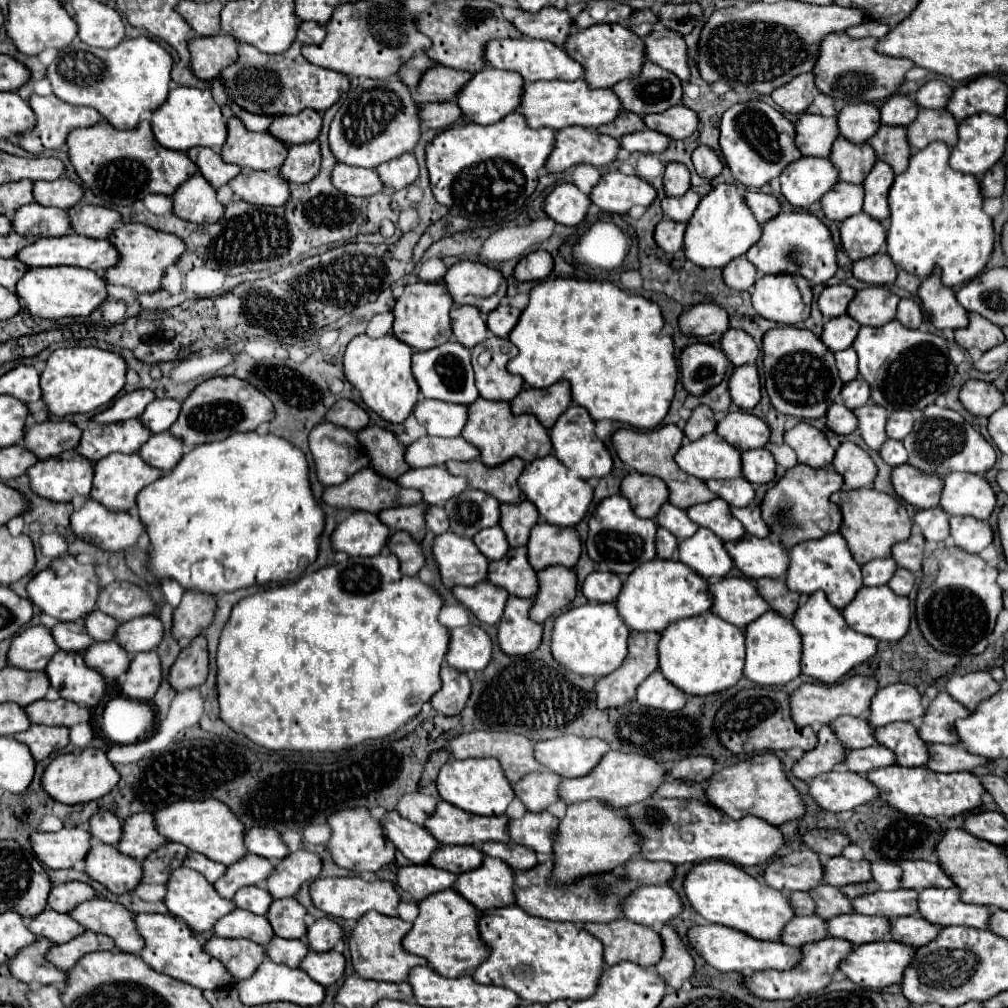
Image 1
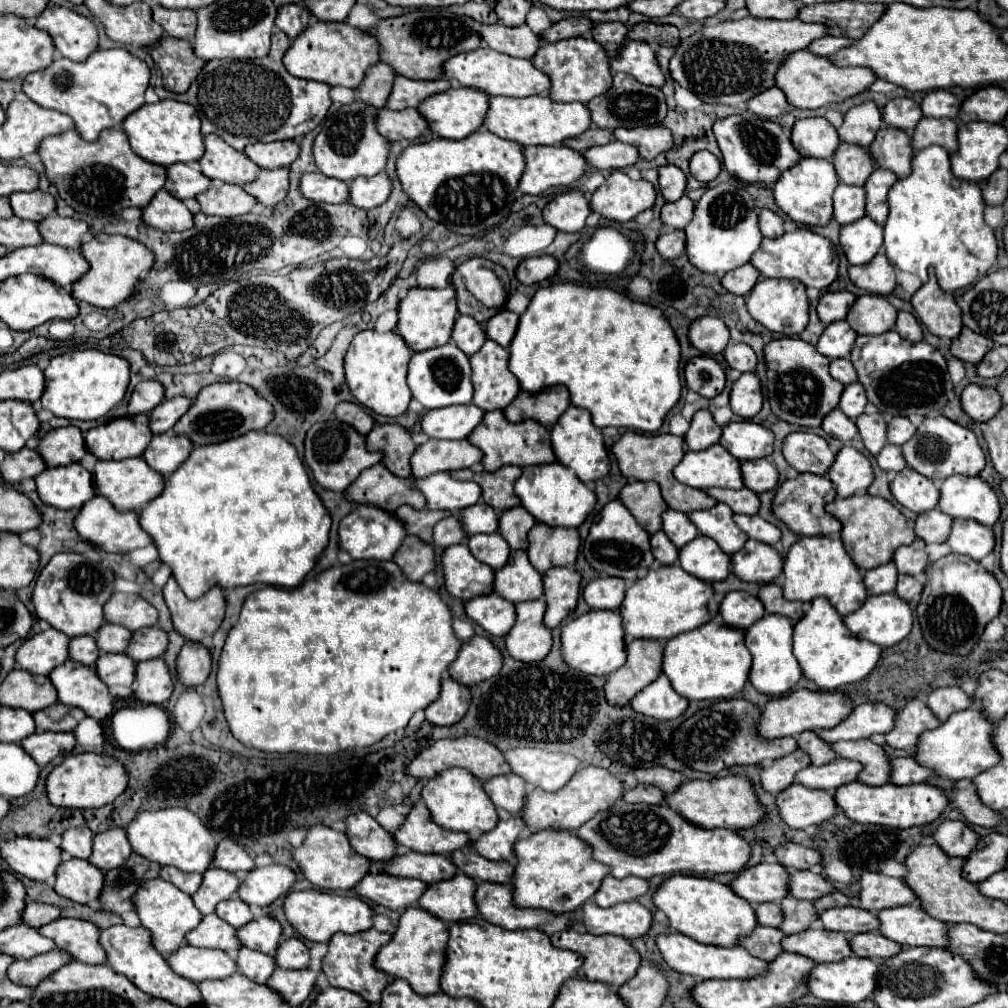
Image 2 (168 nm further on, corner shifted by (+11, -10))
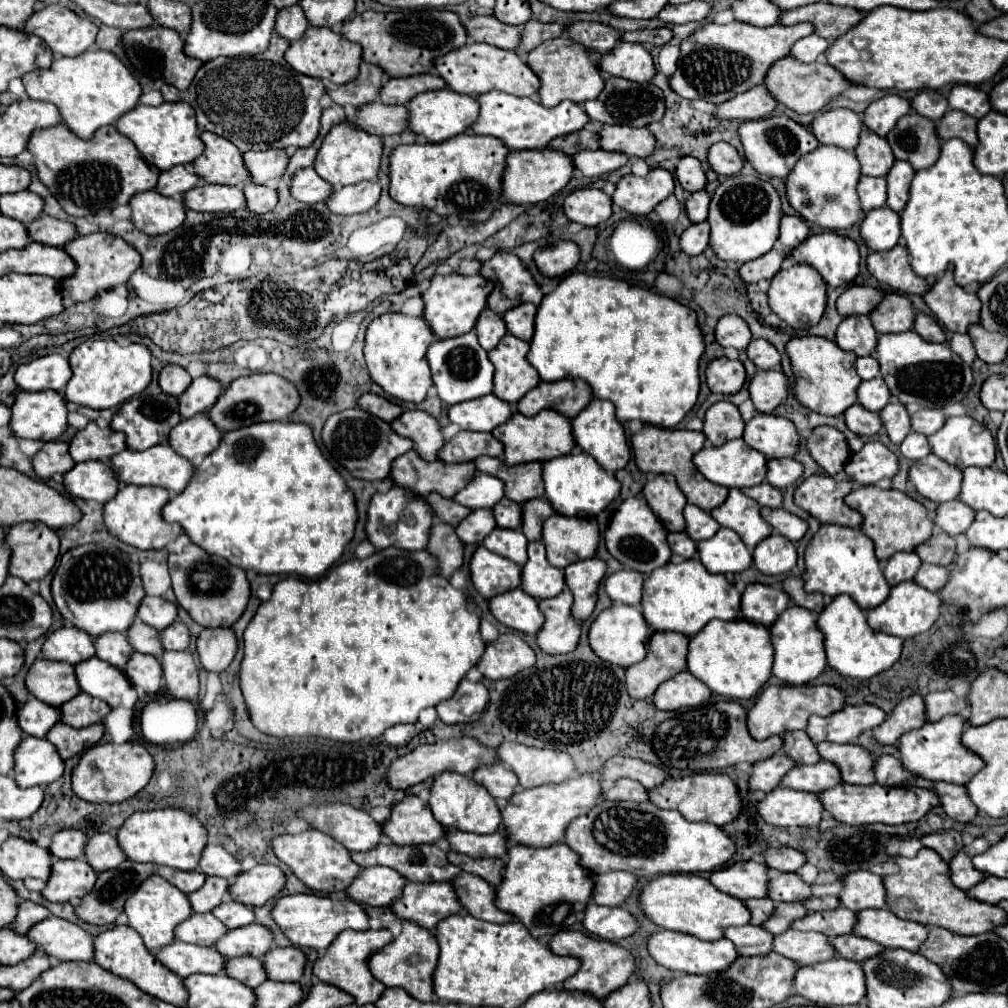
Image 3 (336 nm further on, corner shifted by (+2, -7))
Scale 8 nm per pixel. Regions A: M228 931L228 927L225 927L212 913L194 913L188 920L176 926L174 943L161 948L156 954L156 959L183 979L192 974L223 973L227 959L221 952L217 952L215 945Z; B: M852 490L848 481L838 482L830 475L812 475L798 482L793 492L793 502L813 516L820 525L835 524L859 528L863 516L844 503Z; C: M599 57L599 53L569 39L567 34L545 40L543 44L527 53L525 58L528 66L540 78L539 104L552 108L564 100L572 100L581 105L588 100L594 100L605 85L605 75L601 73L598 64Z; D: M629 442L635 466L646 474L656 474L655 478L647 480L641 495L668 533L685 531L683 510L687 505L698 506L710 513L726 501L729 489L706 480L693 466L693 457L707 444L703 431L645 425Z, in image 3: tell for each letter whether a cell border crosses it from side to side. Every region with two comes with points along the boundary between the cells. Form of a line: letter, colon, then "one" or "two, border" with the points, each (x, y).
A: two, border (175, 939), (195, 944), (214, 947)
B: one
C: one
D: two, border (656, 475), (658, 473), (670, 473), (674, 477), (677, 487), (683, 493), (687, 504)

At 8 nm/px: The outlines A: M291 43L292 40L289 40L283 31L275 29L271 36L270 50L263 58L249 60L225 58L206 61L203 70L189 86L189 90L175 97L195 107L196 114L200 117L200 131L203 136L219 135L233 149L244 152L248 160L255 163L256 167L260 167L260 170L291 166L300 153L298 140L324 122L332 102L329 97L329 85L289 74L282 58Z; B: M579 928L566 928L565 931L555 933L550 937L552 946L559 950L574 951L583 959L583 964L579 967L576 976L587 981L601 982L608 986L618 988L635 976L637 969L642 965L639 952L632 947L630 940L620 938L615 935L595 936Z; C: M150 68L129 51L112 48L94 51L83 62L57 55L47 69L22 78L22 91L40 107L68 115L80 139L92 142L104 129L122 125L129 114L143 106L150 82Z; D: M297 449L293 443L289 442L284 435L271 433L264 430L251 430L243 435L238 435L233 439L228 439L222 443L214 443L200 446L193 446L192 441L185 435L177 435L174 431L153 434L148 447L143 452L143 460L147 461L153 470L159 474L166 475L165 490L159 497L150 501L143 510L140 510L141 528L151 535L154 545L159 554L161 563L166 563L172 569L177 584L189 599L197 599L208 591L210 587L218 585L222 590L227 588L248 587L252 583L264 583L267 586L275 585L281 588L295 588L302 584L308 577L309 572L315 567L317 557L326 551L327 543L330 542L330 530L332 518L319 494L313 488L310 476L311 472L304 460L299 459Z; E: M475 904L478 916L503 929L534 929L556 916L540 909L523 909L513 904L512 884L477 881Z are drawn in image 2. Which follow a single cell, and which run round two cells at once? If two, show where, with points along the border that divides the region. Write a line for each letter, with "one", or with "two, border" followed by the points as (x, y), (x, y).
A: two, border (297, 142), (291, 139), (252, 142), (244, 151)
B: one
C: one
D: two, border (194, 446), (183, 462), (166, 476)
E: one

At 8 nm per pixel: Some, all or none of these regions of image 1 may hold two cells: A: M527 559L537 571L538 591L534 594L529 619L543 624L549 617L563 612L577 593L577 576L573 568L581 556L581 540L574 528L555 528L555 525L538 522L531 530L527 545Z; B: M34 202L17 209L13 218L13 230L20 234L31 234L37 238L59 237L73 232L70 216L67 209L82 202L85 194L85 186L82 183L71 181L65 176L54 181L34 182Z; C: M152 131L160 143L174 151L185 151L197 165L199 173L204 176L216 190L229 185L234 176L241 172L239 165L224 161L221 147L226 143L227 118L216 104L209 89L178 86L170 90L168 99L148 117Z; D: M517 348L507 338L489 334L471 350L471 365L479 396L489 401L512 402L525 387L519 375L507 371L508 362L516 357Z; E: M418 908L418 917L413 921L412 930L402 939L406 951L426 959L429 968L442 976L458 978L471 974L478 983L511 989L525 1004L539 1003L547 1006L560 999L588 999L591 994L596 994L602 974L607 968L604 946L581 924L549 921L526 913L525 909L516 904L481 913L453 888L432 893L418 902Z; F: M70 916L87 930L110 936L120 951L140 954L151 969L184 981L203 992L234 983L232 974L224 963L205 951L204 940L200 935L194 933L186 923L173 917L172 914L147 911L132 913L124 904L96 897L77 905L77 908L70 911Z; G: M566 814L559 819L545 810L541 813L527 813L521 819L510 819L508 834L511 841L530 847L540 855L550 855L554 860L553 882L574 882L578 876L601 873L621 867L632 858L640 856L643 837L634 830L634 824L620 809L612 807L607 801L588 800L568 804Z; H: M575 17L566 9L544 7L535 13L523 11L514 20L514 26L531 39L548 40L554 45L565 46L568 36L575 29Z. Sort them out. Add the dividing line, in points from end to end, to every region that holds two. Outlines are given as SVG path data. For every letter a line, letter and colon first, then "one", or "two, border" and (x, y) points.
A: two, border (572, 569), (561, 564), (554, 564), (537, 572)
B: two, border (34, 202), (46, 206), (58, 206), (66, 210)
C: two, border (220, 150), (209, 146), (197, 145), (192, 146), (187, 152)
D: one
E: two, border (482, 913), (478, 917), (477, 926), (481, 940), (489, 948), (489, 954), (471, 973)
F: two, border (136, 913), (134, 915), (135, 925), (144, 942), (140, 953)
G: two, border (559, 819), (557, 835), (553, 845), (554, 856)
H: one

